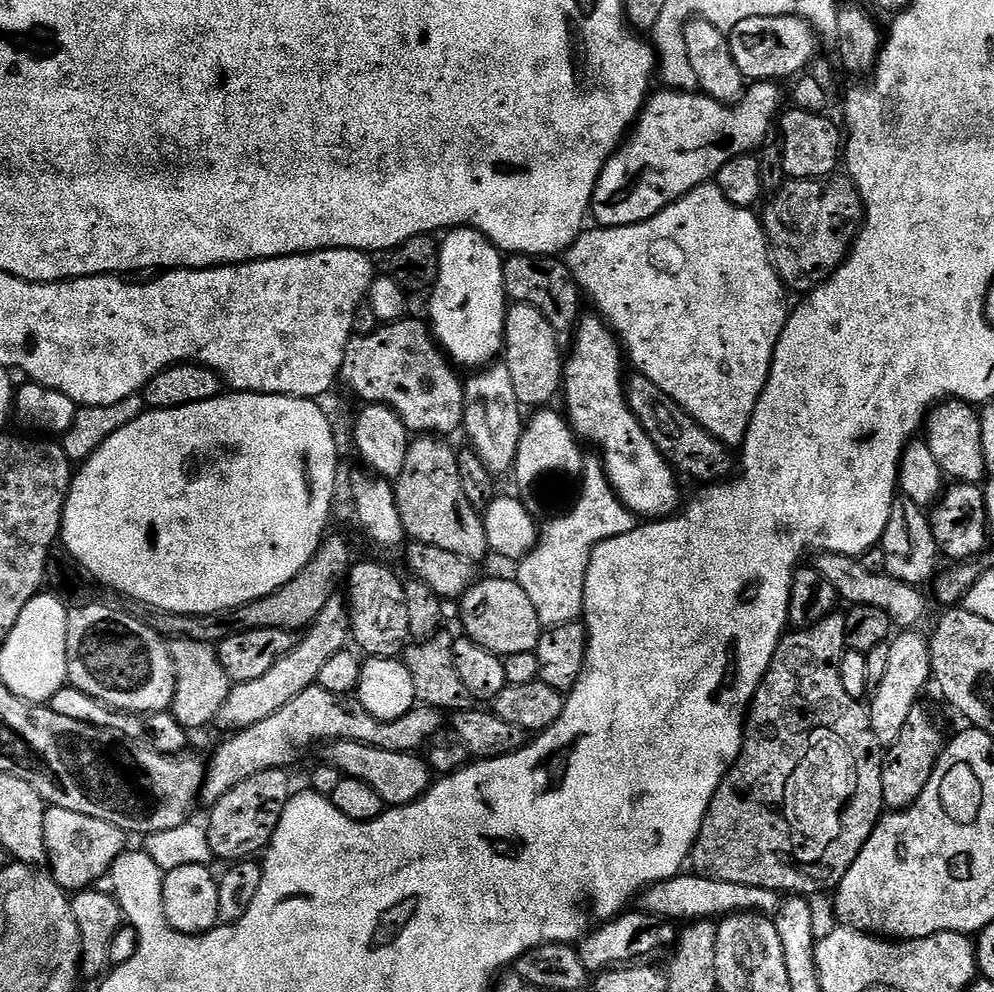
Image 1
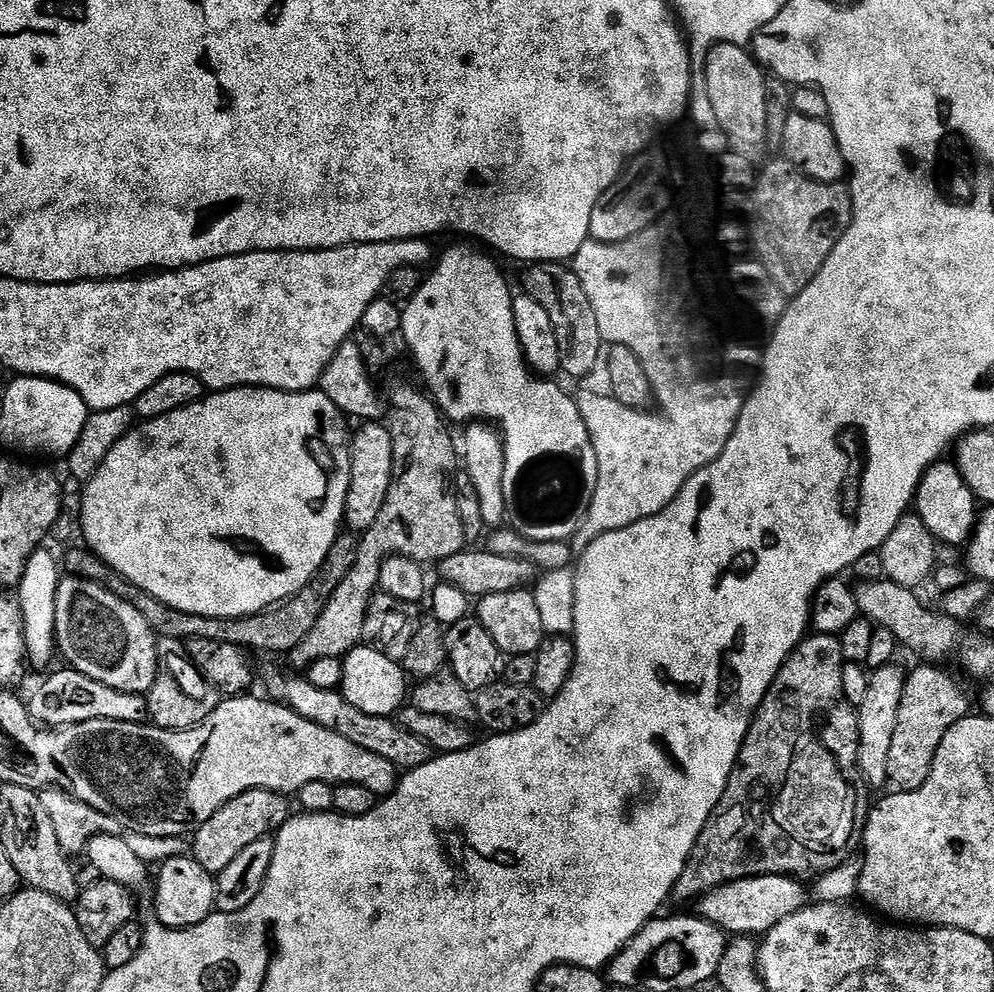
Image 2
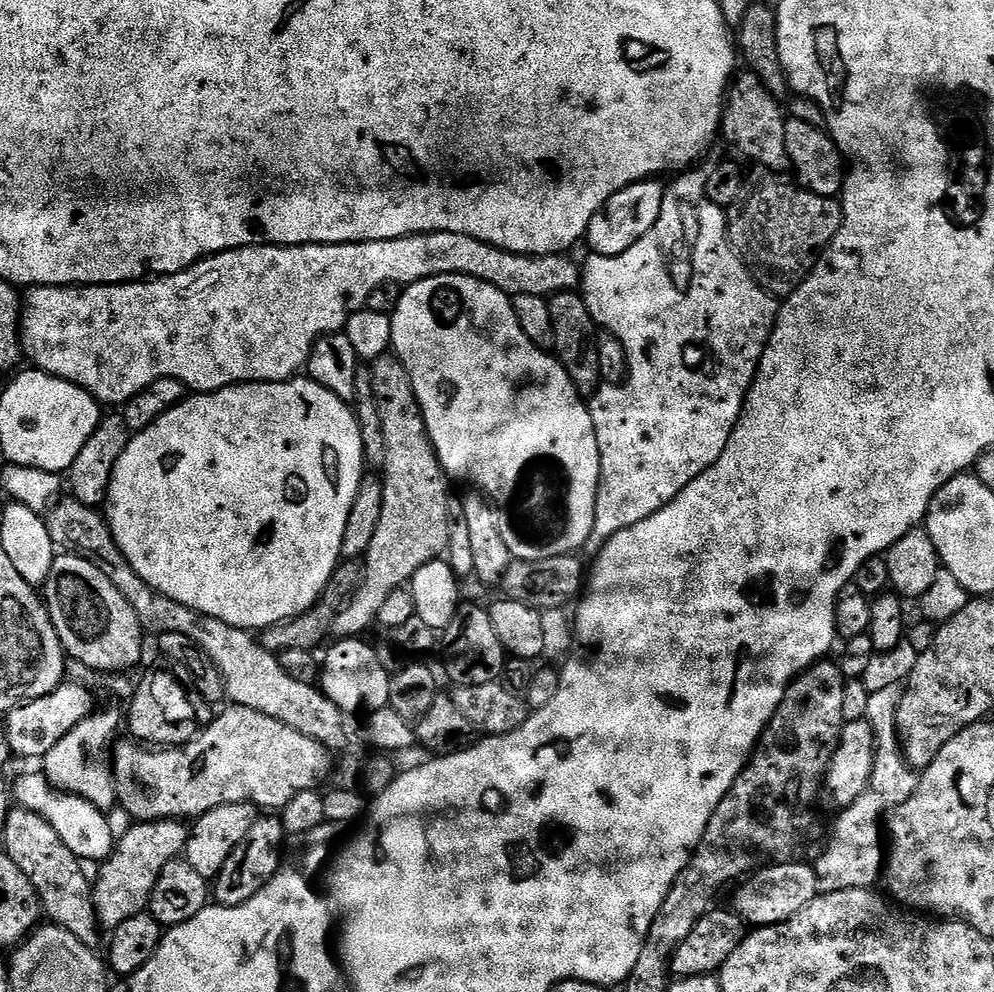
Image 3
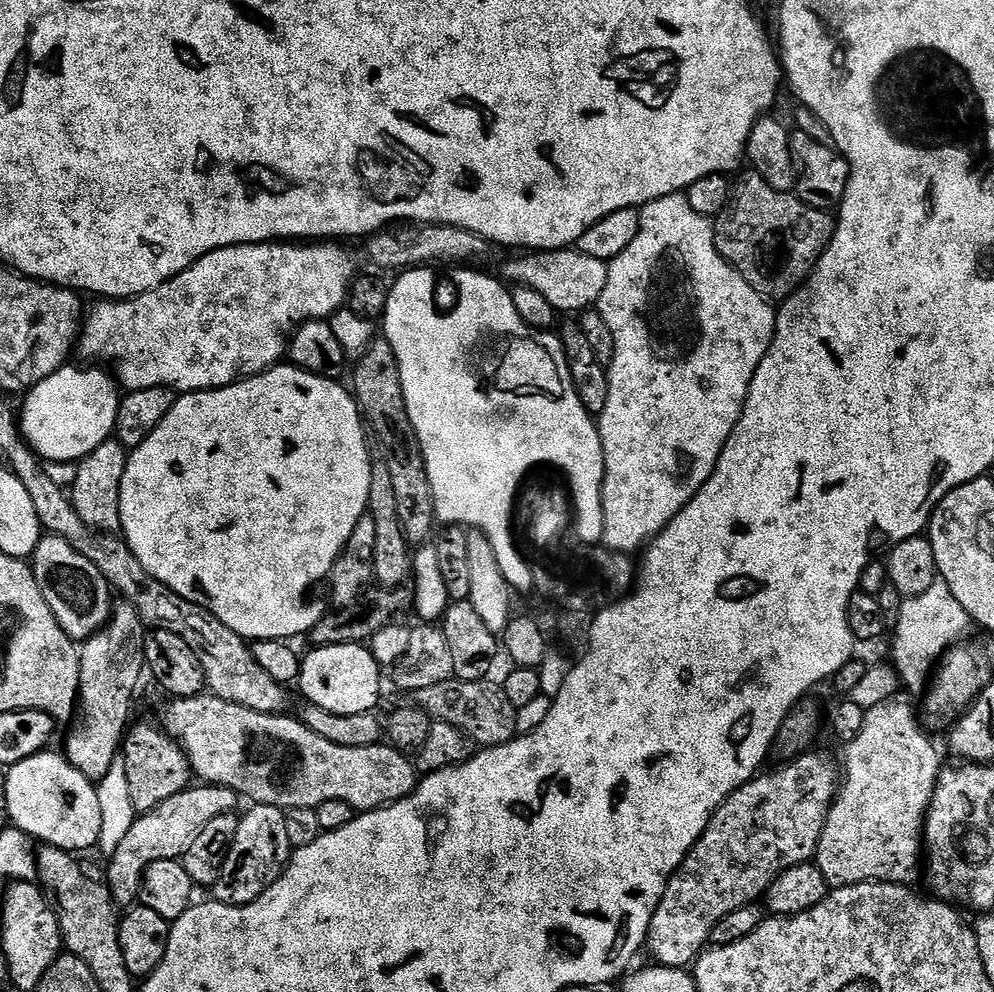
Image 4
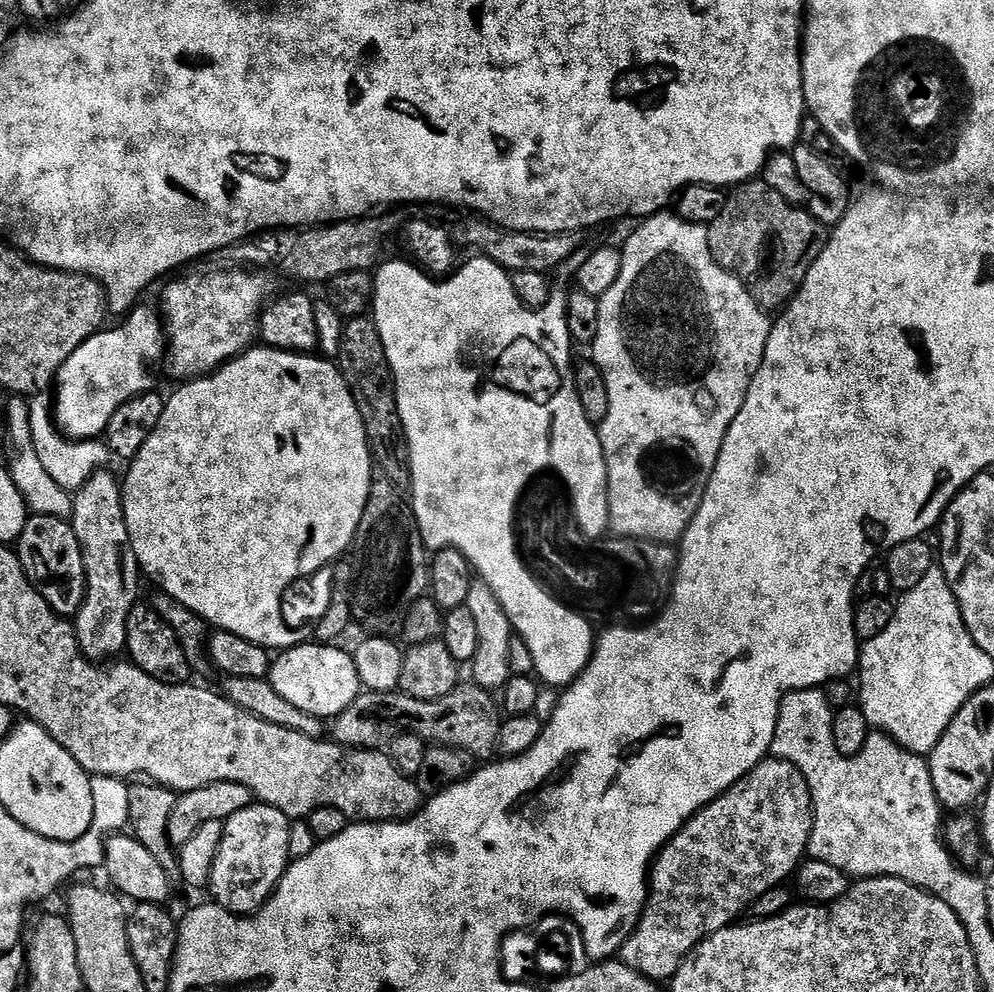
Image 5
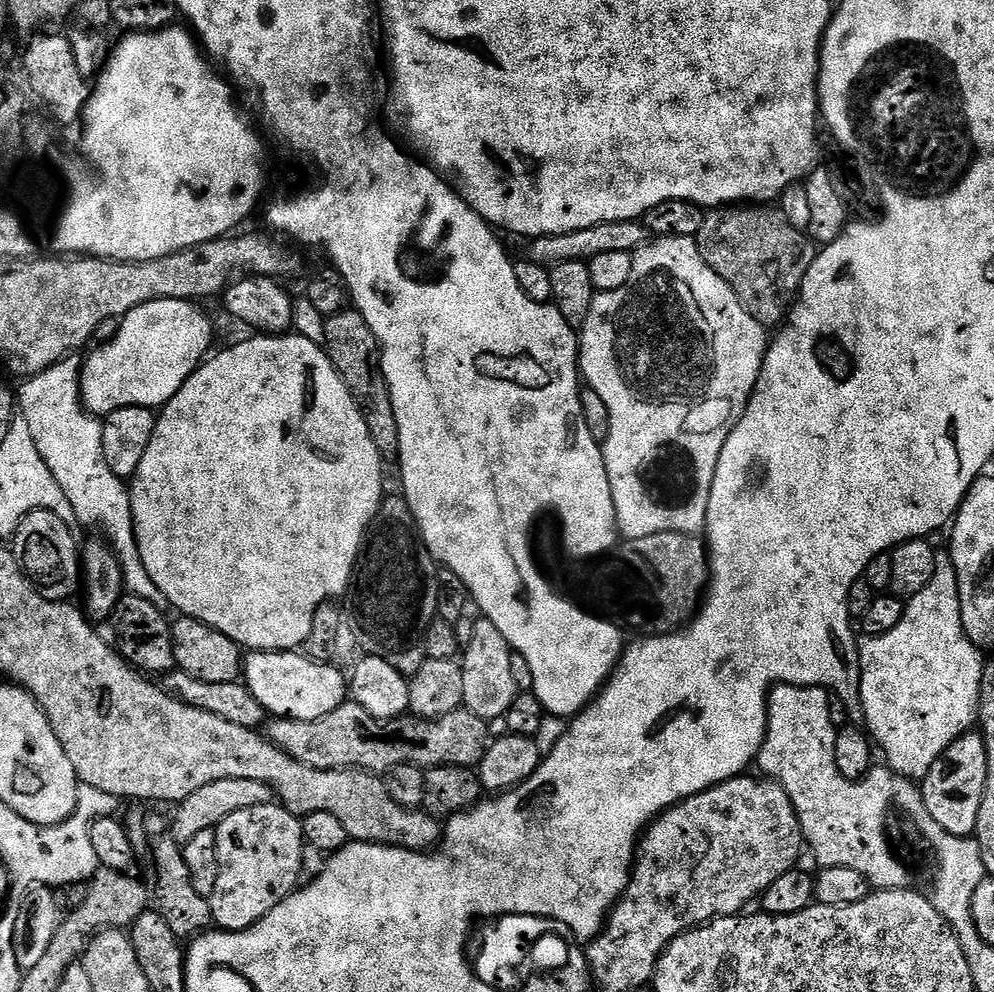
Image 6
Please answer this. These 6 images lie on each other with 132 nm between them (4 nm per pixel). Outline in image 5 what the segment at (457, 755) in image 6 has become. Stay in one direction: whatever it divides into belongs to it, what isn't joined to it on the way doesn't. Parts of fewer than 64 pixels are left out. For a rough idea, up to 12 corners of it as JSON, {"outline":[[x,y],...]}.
{"outline":[[475,682],[446,698],[365,691],[331,721],[344,748],[399,736],[497,755],[497,697]]}

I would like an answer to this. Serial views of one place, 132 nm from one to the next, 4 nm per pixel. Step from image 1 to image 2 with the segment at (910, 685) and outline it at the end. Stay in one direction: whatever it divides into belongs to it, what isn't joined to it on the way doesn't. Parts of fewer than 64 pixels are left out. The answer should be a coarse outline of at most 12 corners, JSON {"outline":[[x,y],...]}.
{"outline":[[905,669],[869,675],[858,706],[858,772],[888,784],[886,765],[902,706]]}

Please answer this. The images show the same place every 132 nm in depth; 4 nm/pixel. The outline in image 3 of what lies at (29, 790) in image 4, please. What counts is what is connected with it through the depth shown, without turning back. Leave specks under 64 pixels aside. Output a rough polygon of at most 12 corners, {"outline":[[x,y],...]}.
{"outline":[[39,771],[14,784],[15,803],[44,816],[81,861],[114,847],[107,815],[57,792]]}

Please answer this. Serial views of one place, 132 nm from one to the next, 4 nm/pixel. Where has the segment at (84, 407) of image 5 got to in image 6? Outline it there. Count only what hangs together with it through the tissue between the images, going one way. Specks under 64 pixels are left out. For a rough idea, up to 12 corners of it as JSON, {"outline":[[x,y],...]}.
{"outline":[[196,302],[127,312],[82,364],[97,418],[159,410],[209,355]]}

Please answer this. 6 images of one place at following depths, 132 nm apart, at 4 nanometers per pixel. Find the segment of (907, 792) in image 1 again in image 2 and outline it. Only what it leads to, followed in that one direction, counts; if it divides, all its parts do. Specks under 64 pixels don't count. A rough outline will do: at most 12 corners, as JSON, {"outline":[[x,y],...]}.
{"outline":[[940,666],[907,673],[886,765],[913,792],[942,738],[969,715],[964,688]]}

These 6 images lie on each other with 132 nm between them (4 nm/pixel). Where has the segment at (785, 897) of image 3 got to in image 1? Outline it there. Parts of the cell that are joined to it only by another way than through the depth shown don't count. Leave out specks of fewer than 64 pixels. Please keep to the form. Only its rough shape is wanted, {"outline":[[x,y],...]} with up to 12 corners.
{"outline":[[681,874],[651,884],[639,907],[673,922],[776,914],[781,893]]}

